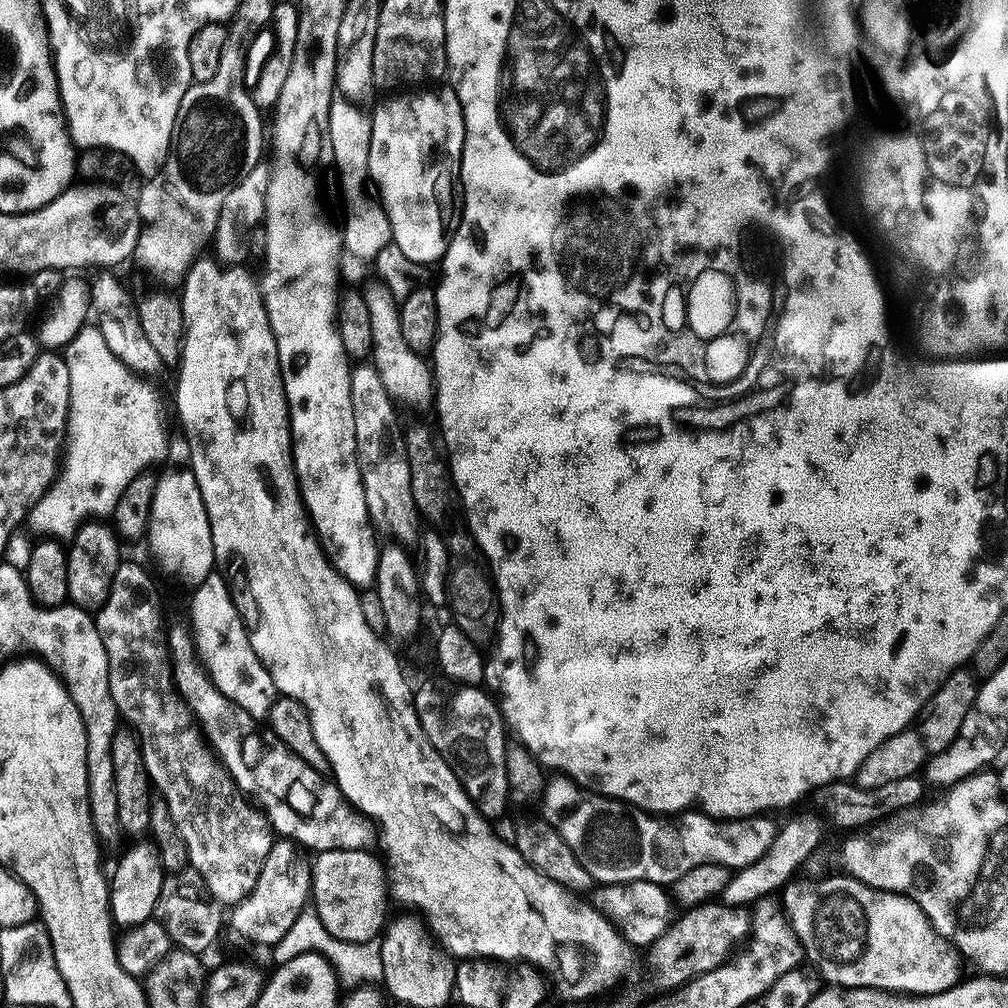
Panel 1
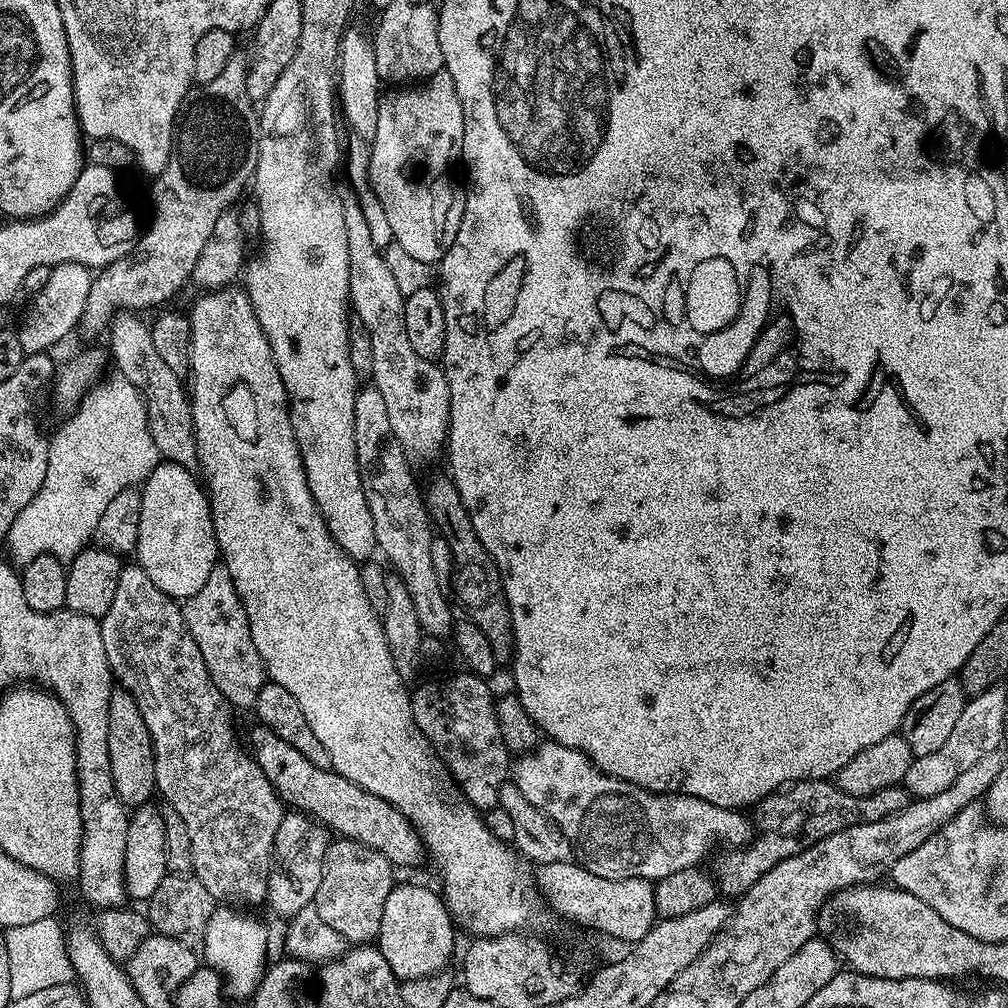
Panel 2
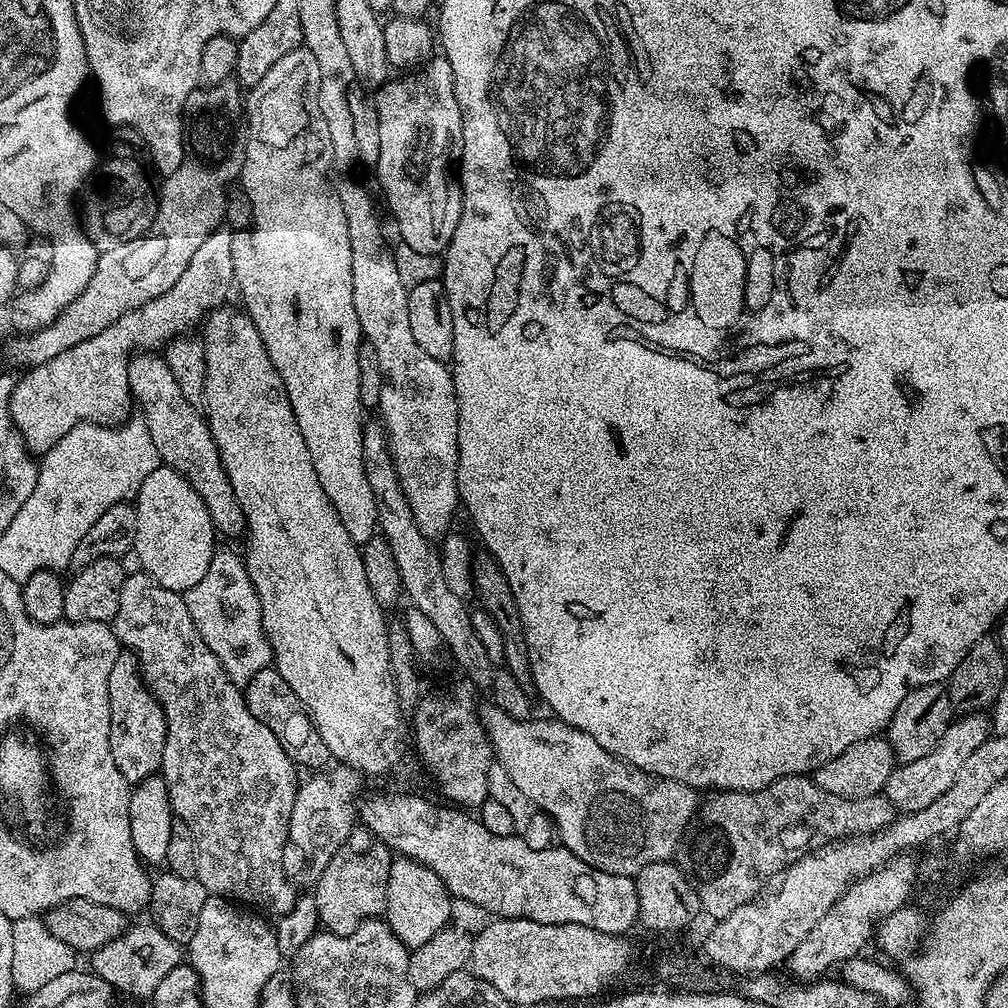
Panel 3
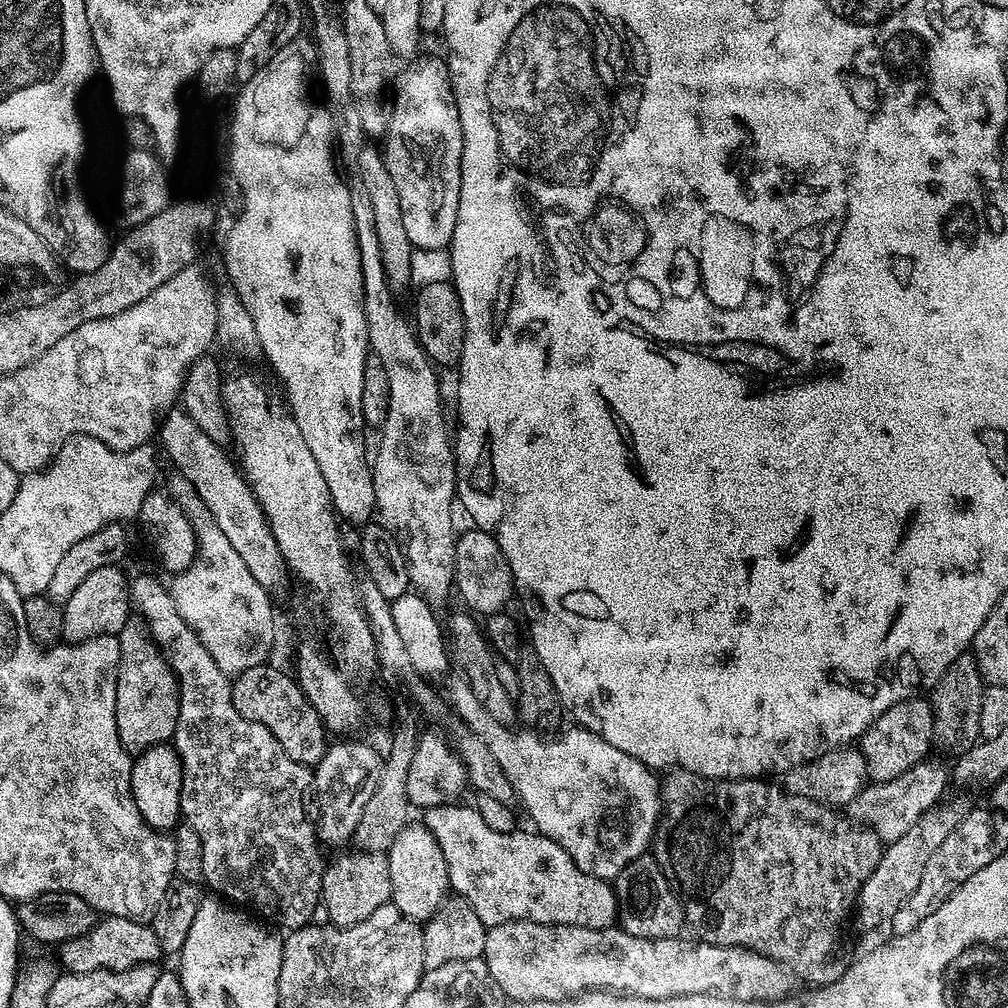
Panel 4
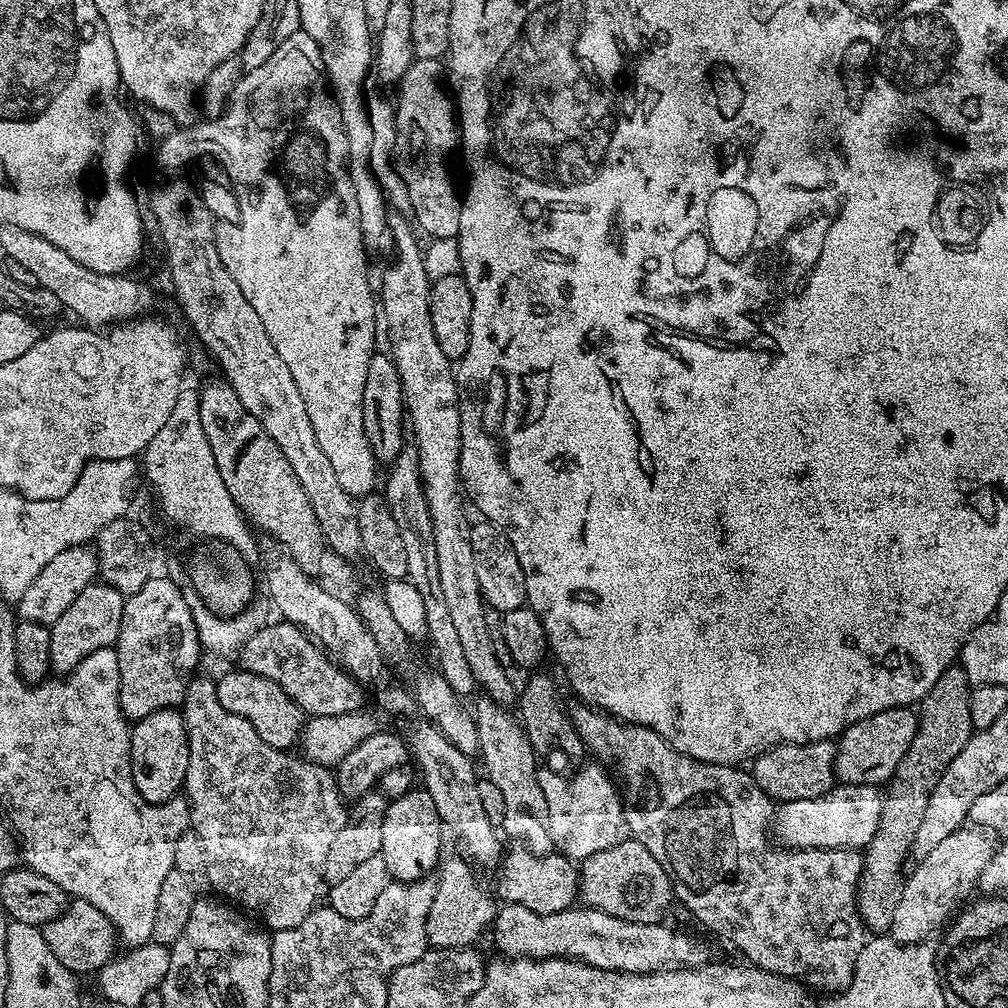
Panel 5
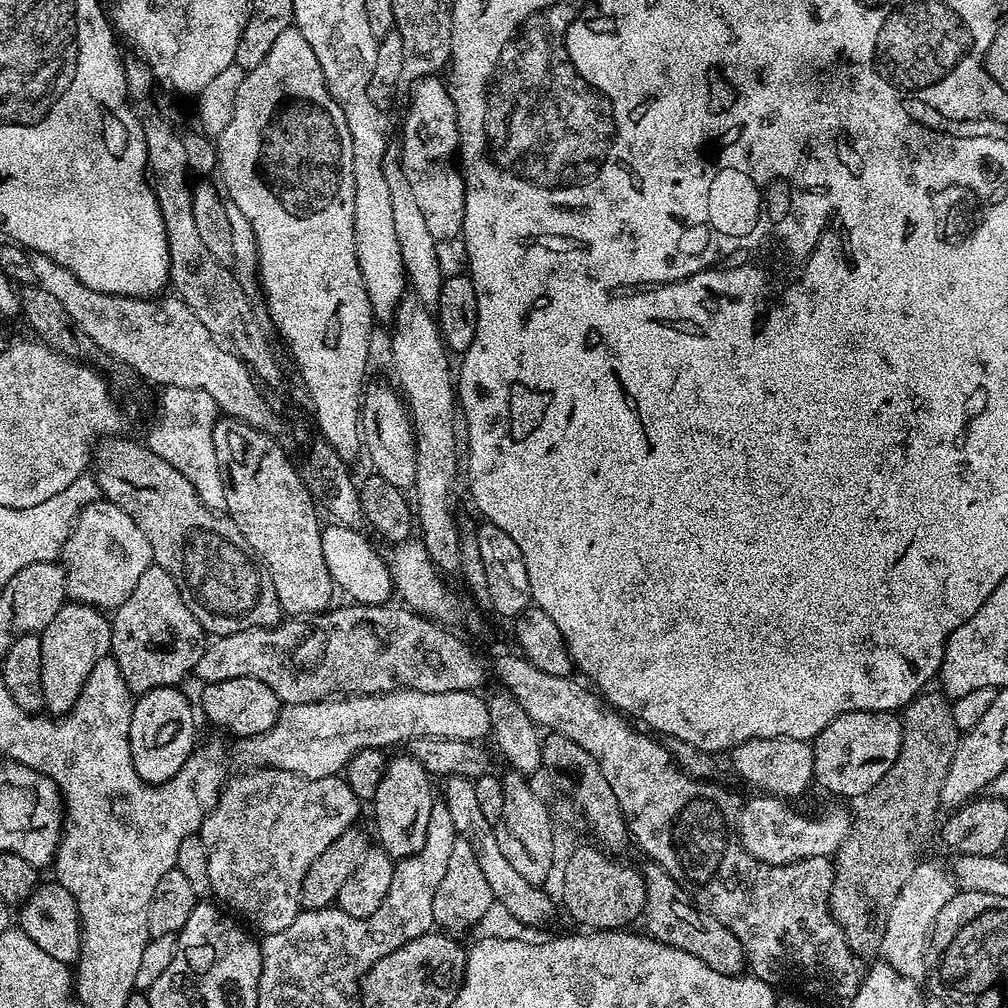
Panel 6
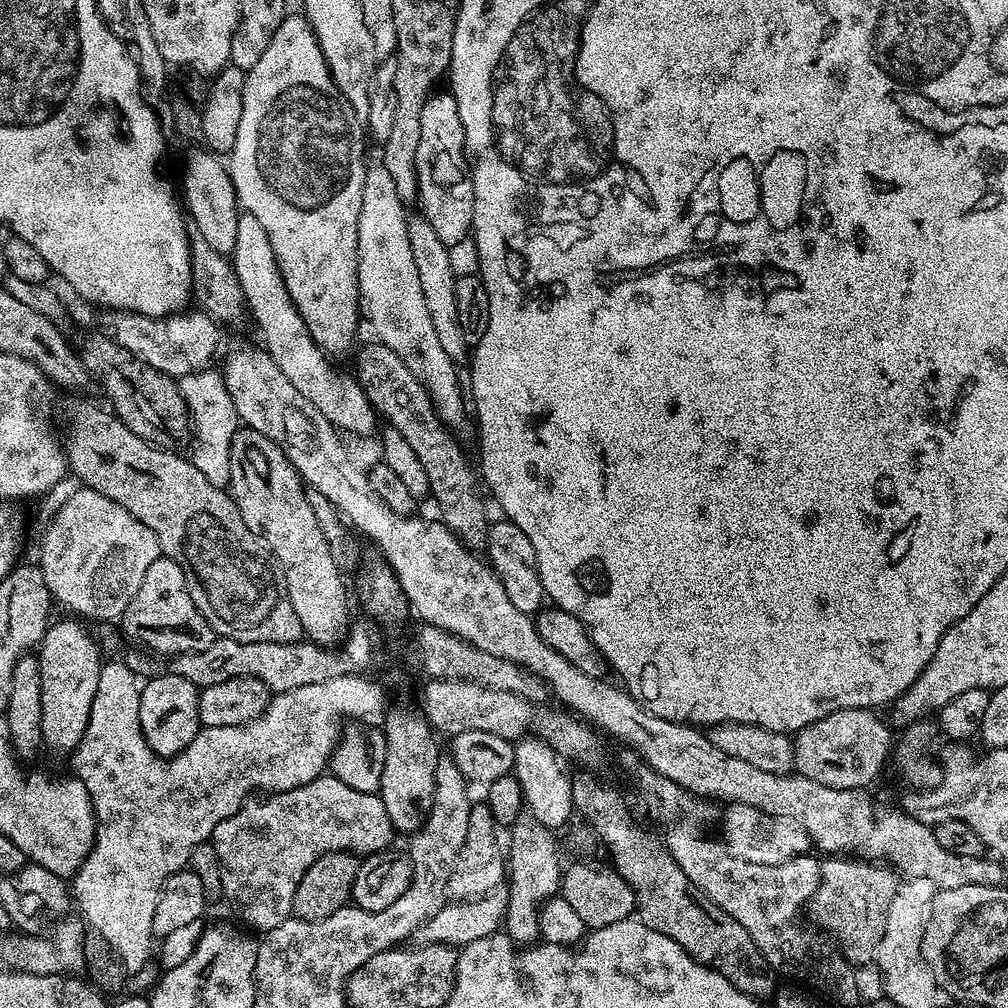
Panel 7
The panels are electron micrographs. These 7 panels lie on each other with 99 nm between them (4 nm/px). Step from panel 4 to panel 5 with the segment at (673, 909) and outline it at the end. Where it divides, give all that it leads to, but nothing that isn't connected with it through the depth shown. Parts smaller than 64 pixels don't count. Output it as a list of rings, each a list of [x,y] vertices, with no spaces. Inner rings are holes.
[[[634,838],[621,839],[613,848],[588,856],[578,868],[578,896],[589,908],[622,918],[626,922],[659,924],[665,919],[668,903],[673,903],[674,889],[666,870]]]

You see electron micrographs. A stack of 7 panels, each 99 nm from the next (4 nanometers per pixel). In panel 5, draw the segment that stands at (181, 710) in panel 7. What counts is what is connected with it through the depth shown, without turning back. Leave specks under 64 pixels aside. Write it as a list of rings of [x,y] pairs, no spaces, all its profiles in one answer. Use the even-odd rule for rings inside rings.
[[[163,708],[131,725],[132,781],[147,804],[165,804],[183,789],[188,769],[188,727],[176,708]]]

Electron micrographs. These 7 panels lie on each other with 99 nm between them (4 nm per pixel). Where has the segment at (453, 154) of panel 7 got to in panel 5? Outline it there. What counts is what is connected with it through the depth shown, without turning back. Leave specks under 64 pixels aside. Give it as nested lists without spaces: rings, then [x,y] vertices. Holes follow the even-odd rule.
[[[439,59],[416,60],[401,78],[398,91],[400,97],[394,100],[396,117],[396,146],[394,163],[408,187],[411,215],[416,216],[420,228],[432,238],[450,238],[460,231],[461,197],[452,181],[448,169],[448,155],[452,143],[458,140],[458,120],[454,115],[454,104],[440,89]]]

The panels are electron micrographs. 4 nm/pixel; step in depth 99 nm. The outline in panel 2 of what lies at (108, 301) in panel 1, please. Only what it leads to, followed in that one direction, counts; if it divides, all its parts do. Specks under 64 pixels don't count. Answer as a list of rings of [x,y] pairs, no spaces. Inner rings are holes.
[[[121,310],[112,318],[106,337],[112,343],[110,356],[116,359],[115,371],[130,381],[144,398],[150,434],[154,438],[154,446],[161,457],[169,464],[177,464],[189,470],[195,469],[200,462],[194,422],[192,421],[192,406],[185,381],[158,355],[154,350],[152,329],[147,323],[139,320],[132,310]]]

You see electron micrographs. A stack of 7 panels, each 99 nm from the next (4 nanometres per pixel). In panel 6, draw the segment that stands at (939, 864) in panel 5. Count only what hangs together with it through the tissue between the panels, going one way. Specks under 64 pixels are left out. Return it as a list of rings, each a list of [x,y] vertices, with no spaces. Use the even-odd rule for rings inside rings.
[[[917,863],[910,878],[906,878],[906,886],[902,886],[898,898],[894,898],[890,922],[886,922],[886,934],[882,938],[879,955],[883,963],[889,964],[897,974],[905,976],[907,980],[920,982],[926,976],[928,946],[932,939],[932,928],[936,924],[936,915],[958,891],[957,881],[949,873],[948,876],[936,864]]]

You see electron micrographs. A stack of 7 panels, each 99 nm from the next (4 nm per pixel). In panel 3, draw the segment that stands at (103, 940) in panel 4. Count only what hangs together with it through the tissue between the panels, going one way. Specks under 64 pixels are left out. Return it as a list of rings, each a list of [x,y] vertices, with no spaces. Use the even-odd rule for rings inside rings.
[[[133,923],[118,938],[106,942],[106,946],[92,952],[90,959],[91,971],[111,984],[113,989],[122,988],[132,996],[150,998],[154,990],[158,990],[158,982],[162,982],[162,978],[166,978],[170,970],[182,963],[182,948],[170,938],[166,938],[166,934],[162,934],[162,930],[158,930],[155,924]]]

